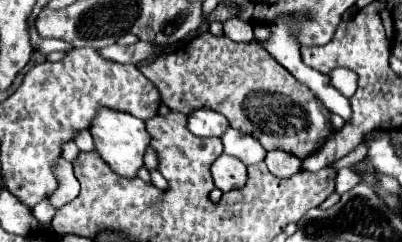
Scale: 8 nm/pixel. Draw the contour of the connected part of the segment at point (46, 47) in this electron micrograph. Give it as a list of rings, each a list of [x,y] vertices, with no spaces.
[[[32,22],[30,38],[32,38],[32,46],[34,46],[34,50],[36,50],[36,52],[42,52],[42,54],[50,54],[50,52],[54,51],[69,52],[73,48],[70,44],[63,40],[40,38],[40,36],[36,34],[34,22]]]

